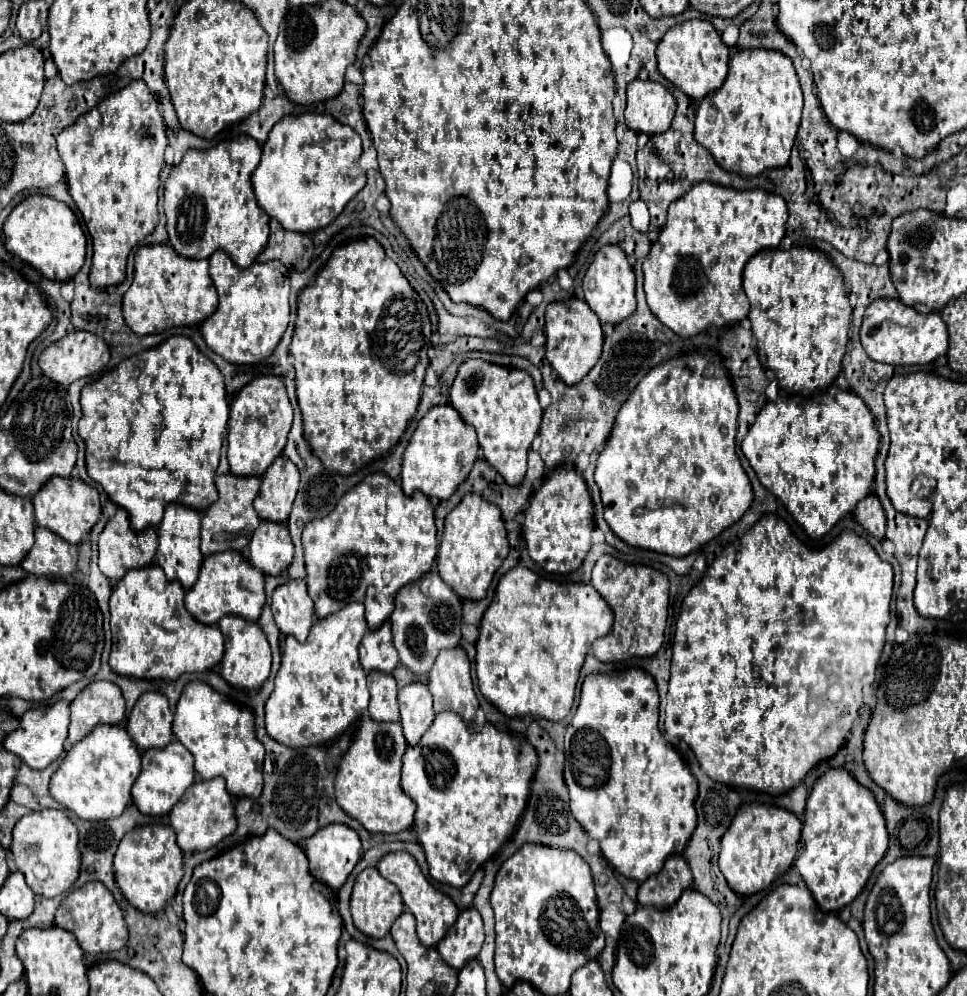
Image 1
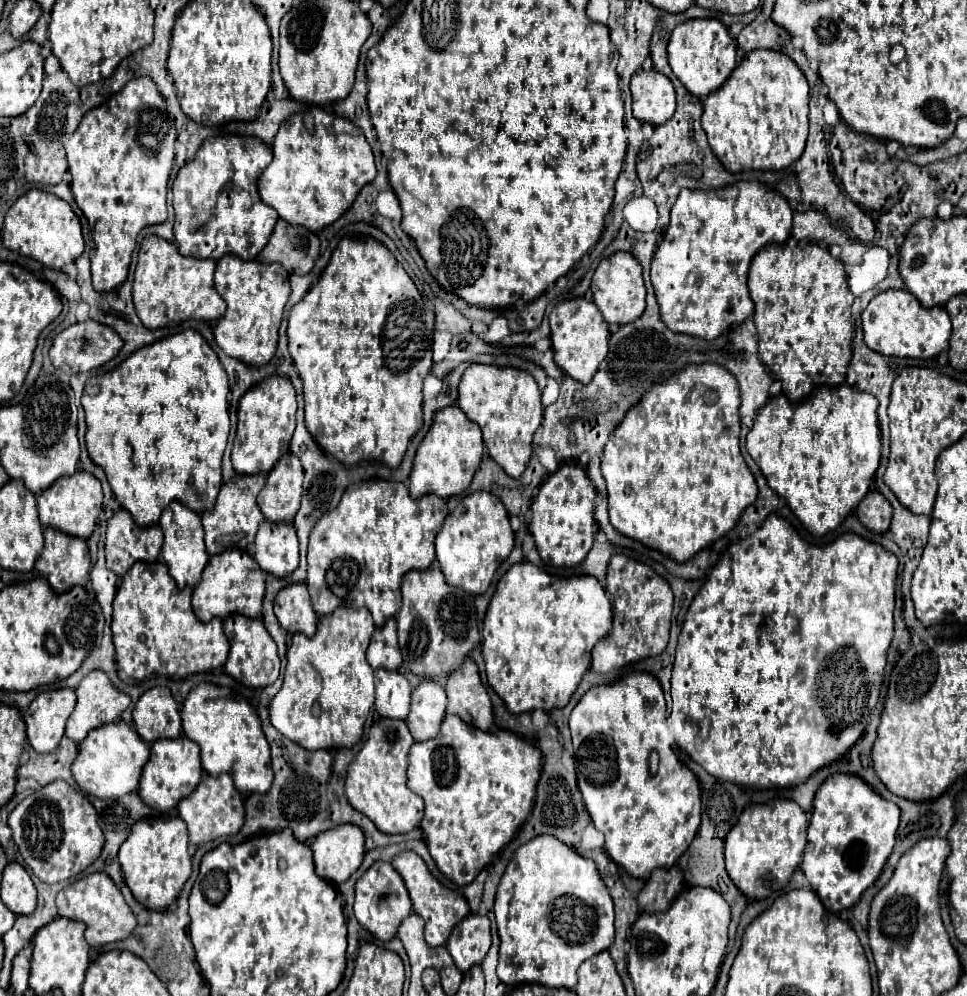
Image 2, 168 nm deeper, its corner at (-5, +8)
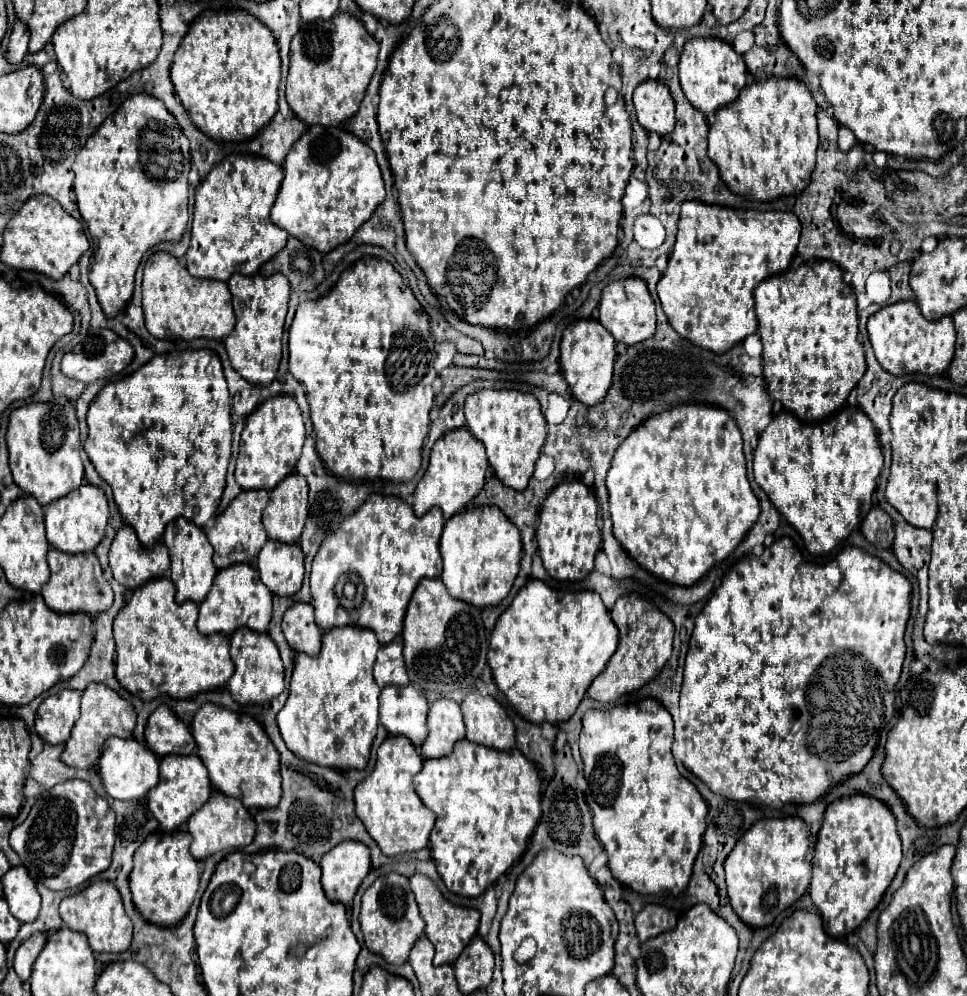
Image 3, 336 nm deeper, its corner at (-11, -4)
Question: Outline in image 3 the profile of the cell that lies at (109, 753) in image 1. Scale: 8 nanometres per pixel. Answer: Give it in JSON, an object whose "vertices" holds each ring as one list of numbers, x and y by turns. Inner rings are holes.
{"vertices":[[108,738,104,752,98,760,98,776,106,794,114,800,138,800,148,794,148,790,158,780,158,756,146,748,146,744,134,738]]}

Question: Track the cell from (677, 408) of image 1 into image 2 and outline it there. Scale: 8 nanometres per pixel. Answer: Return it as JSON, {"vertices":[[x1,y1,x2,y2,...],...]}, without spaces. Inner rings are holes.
{"vertices":[[700,364,700,366,686,366,684,370,672,374,672,378,664,380,662,384,654,384,646,396,642,396,640,404,634,406,626,418,622,420,622,424,614,430,614,434,610,436,608,444,604,446,604,458,602,458,602,474,606,478,606,486,608,486,608,516,612,526,632,538,642,542,648,548,654,548,666,556,670,556,674,562,686,562,692,556,696,556,702,548,710,546,712,542,716,542,718,538,722,538,728,530,732,530,738,522,738,518,742,516,742,512,756,500,758,496,758,486,754,482,754,476,750,472,750,468,746,466,742,452,740,452,740,416,738,416,738,404,740,404,740,396,738,396,738,384,734,384,734,378,730,376,730,372,726,372,722,366,718,364]]}

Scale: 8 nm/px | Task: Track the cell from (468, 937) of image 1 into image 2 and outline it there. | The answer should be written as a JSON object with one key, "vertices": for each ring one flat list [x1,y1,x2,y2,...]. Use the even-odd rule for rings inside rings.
{"vertices":[[480,914,466,916,450,934,446,948,460,972,480,964,490,948,490,920]]}

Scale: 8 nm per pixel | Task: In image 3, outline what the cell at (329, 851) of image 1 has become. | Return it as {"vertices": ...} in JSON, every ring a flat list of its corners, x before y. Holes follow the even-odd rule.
{"vertices":[[346,840,322,856,322,888,330,900,348,906,360,886,360,882,370,872,370,852,366,844]]}

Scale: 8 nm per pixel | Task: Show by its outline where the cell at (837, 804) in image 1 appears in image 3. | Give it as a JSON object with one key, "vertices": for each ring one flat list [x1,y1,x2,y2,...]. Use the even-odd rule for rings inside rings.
{"vertices":[[852,794,828,804,816,840,808,894,820,910,830,936,842,938,868,918,890,886,900,860,902,846,896,818,884,802,872,796]]}

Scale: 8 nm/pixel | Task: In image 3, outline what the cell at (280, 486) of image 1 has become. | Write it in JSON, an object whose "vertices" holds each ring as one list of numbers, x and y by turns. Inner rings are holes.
{"vertices":[[288,474,270,494,262,524,268,538,278,542,298,542,308,516,308,482,304,476]]}

